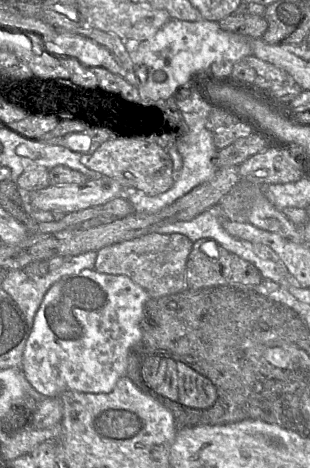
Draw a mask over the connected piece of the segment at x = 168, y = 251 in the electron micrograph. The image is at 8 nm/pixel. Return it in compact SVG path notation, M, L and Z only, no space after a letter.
M150 233L132 240L105 246L97 251L95 270L125 275L147 291L150 298L161 298L187 290L186 268L193 242L179 233Z

